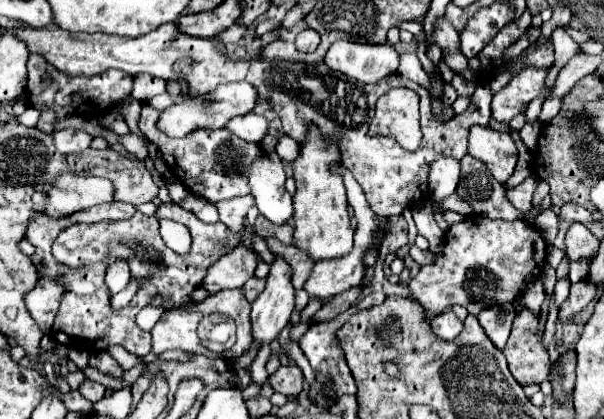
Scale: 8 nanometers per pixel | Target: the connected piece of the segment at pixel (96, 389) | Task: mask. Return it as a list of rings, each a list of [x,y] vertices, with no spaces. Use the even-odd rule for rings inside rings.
[[[86,379],[86,381],[80,385],[80,393],[82,393],[88,401],[96,403],[96,401],[100,401],[100,399],[106,395],[106,387],[100,385],[100,383],[94,383],[94,381],[88,381],[88,379]]]

